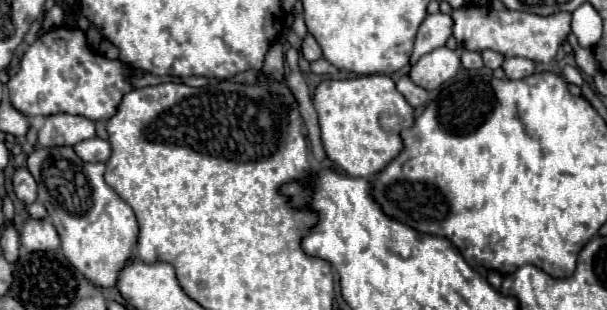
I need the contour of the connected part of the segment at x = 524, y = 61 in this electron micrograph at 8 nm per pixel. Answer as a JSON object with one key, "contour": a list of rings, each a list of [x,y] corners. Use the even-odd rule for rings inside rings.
{"contour":[[[506,58],[502,64],[502,70],[504,70],[506,78],[522,80],[522,78],[528,78],[530,74],[536,72],[536,64],[528,58]]]}

